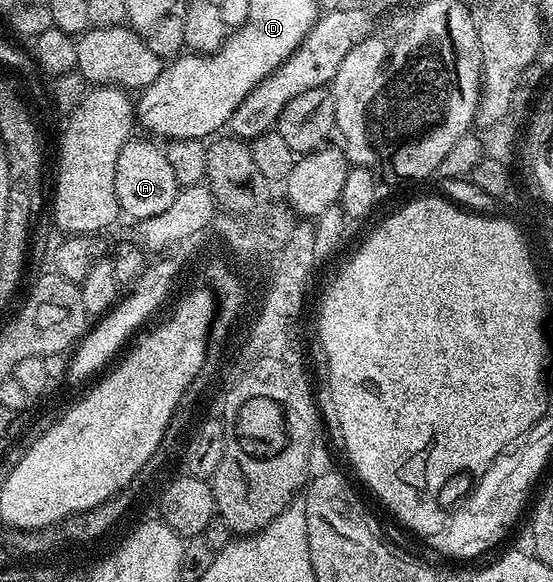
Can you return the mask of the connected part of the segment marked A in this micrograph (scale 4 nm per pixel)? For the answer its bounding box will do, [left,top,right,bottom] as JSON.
[114,138,178,222]

